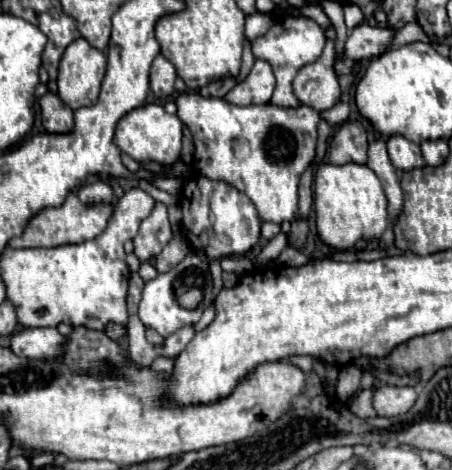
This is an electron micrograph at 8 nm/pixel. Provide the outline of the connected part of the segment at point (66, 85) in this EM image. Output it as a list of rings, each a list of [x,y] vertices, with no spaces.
[[[84,38],[74,40],[58,66],[58,96],[72,110],[92,106],[106,72],[106,56]]]

